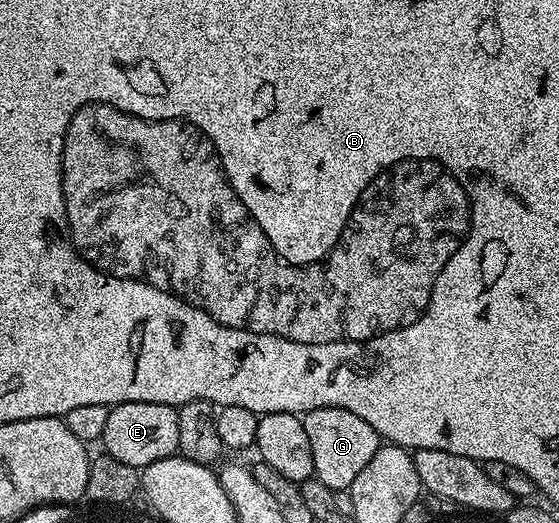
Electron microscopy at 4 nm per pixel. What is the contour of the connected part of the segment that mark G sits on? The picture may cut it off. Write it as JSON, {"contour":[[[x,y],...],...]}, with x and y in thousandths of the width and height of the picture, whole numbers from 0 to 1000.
{"contour":[[[576,778],[547,788],[540,795],[546,836],[553,839],[553,866],[560,870],[562,914],[574,918],[592,939],[626,935],[639,904],[667,881],[667,866],[682,853],[678,830],[667,813],[646,805],[639,790],[624,790],[624,782]]]}

